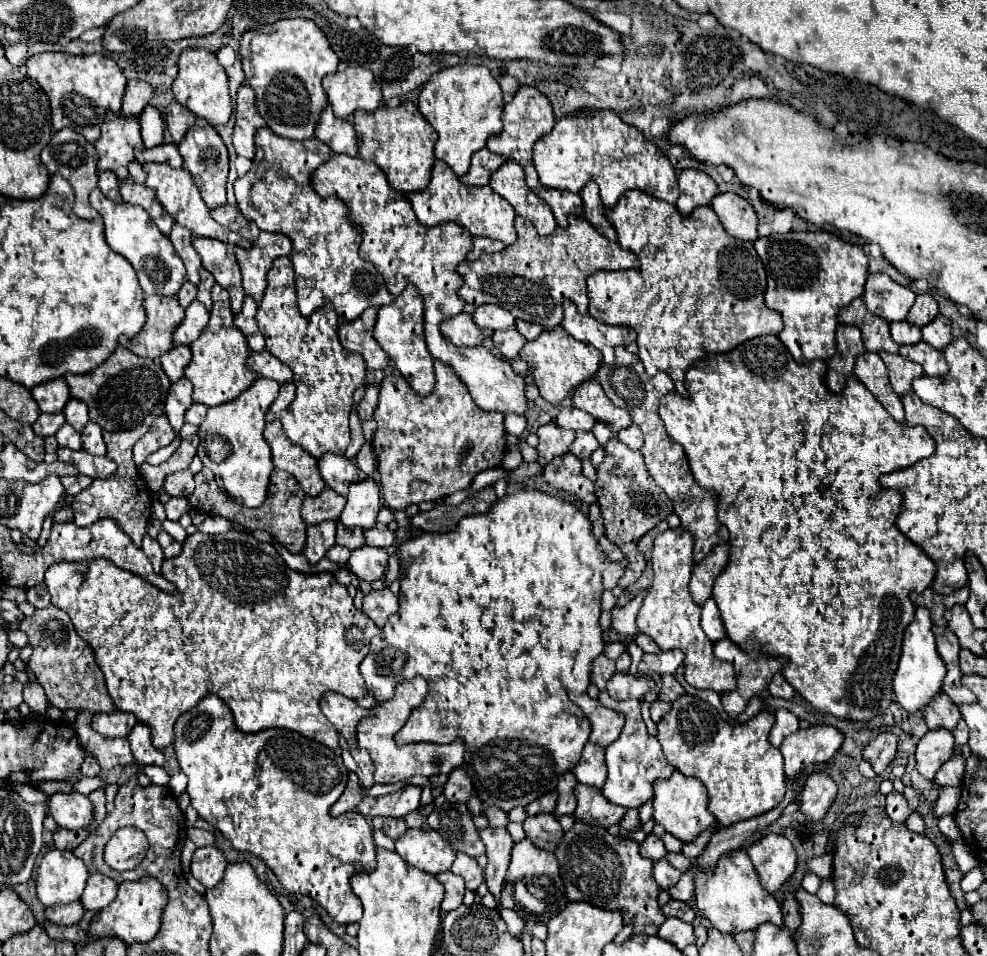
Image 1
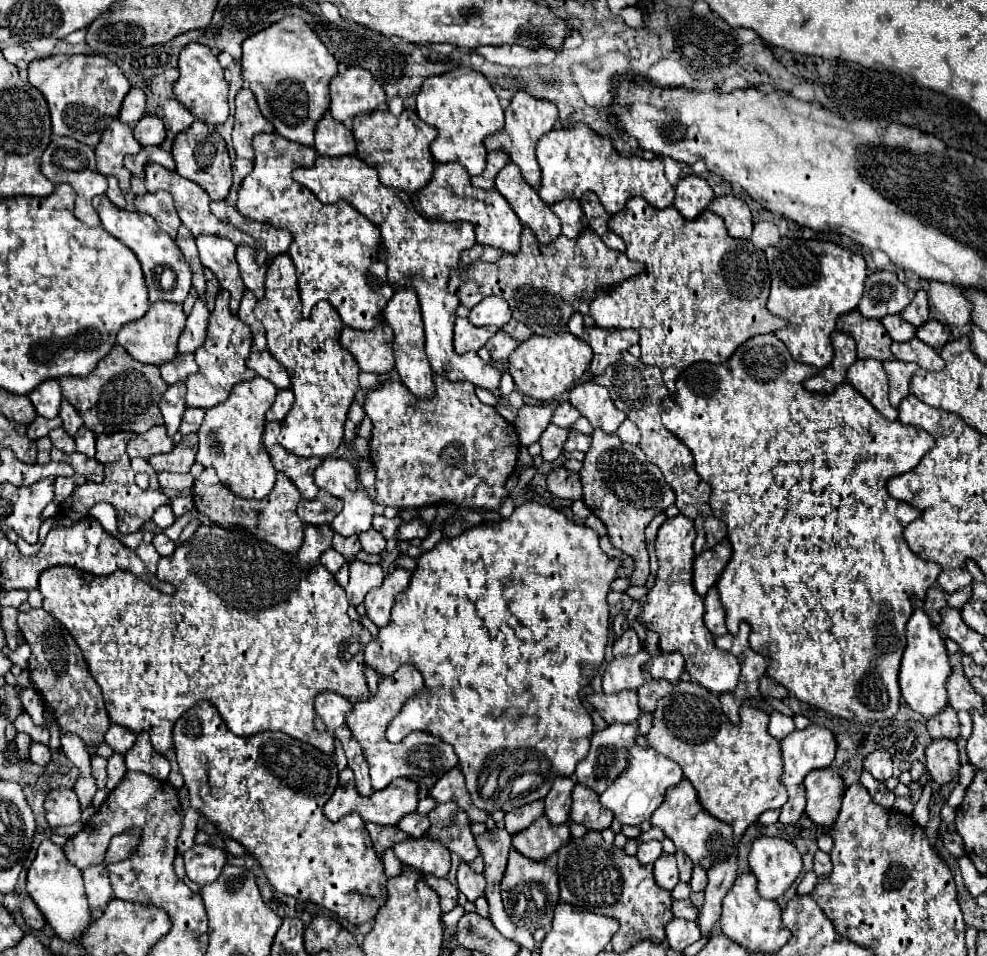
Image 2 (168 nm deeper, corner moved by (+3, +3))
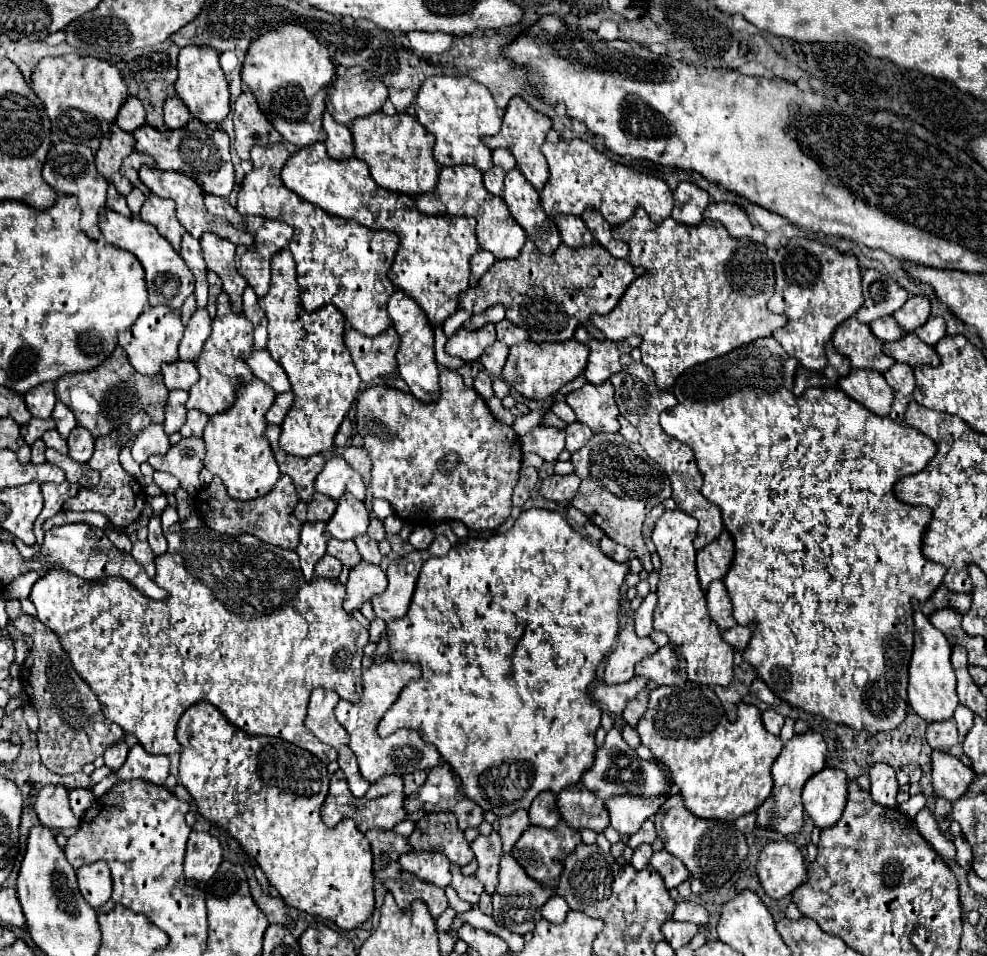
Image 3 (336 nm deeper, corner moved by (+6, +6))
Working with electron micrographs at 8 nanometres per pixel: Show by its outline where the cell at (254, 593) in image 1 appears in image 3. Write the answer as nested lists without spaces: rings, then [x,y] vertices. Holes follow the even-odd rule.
[[[201,526],[201,528],[177,532],[177,534],[167,532],[165,538],[169,542],[169,548],[167,548],[165,554],[155,558],[155,566],[157,566],[155,582],[163,590],[169,592],[169,598],[163,600],[163,602],[157,602],[157,600],[151,600],[151,598],[143,596],[135,586],[127,584],[125,578],[111,576],[111,578],[103,578],[99,582],[87,582],[87,580],[83,580],[83,578],[79,578],[79,576],[75,576],[75,574],[71,574],[63,568],[51,568],[43,578],[39,578],[35,582],[35,586],[31,590],[29,598],[37,608],[37,618],[45,626],[49,626],[53,632],[59,634],[63,648],[71,656],[73,668],[77,670],[79,676],[85,678],[85,682],[97,694],[105,718],[119,724],[127,734],[133,734],[147,752],[151,752],[151,754],[175,754],[181,748],[177,738],[175,738],[175,726],[177,726],[179,716],[191,704],[207,700],[213,706],[217,706],[231,724],[235,724],[239,730],[245,730],[247,734],[279,736],[287,742],[293,742],[299,748],[309,750],[311,754],[319,756],[327,764],[331,760],[335,760],[337,750],[323,744],[321,740],[317,740],[317,736],[311,734],[305,728],[305,712],[307,712],[307,702],[309,702],[309,696],[311,696],[313,688],[335,690],[343,700],[349,700],[349,702],[359,702],[361,696],[363,696],[361,658],[363,658],[363,646],[369,642],[369,632],[341,606],[343,598],[345,598],[345,586],[339,580],[319,578],[319,576],[315,576],[311,582],[305,582],[305,578],[301,574],[301,568],[299,568],[297,552],[265,544],[265,542],[261,542],[255,536],[249,536],[249,534],[229,536],[229,534],[219,534],[219,532],[215,532],[207,526]]]

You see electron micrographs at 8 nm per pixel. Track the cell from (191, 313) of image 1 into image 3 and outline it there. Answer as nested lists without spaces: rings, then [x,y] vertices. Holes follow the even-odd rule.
[[[197,308],[185,326],[185,336],[179,344],[179,358],[195,362],[209,334],[211,334],[211,318],[207,314],[207,308]]]

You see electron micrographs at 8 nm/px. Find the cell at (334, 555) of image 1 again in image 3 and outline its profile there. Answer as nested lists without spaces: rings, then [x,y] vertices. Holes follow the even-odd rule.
[[[325,554],[315,566],[315,574],[323,576],[323,578],[337,578],[341,568],[343,568],[343,564],[337,558],[331,558],[329,554]]]

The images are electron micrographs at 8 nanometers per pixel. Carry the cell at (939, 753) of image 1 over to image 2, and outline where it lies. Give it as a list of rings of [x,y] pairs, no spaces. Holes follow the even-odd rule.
[[[948,739],[932,741],[926,749],[926,761],[928,761],[926,767],[934,783],[948,785],[958,777],[960,759],[958,759],[958,749],[954,741],[948,741]]]

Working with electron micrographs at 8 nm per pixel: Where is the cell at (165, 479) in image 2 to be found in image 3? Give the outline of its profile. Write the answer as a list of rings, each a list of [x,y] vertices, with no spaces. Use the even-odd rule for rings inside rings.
[[[155,472],[153,480],[165,494],[173,494],[179,488],[179,480],[173,474],[167,474],[167,472]]]

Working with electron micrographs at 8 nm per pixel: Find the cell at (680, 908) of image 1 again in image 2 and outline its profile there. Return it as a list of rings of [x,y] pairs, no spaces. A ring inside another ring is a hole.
[[[690,899],[674,901],[672,903],[672,913],[674,913],[674,917],[686,919],[686,921],[696,921],[698,919],[698,909],[694,907],[694,903]]]

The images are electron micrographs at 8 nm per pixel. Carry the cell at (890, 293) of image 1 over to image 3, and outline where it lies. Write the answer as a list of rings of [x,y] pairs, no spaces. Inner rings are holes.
[[[863,270],[863,296],[865,302],[857,310],[855,318],[865,324],[893,314],[909,298],[909,294],[893,278],[881,274],[879,270]]]

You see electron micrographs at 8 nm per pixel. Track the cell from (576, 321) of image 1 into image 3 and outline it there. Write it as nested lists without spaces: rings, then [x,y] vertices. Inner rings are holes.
[[[577,326],[575,330],[575,340],[583,342],[589,346],[589,362],[587,362],[587,368],[585,368],[585,378],[587,382],[591,384],[601,384],[605,380],[609,380],[611,374],[619,372],[621,368],[621,354],[627,354],[631,352],[637,344],[639,344],[639,336],[631,336],[631,338],[625,338],[625,340],[617,340],[617,342],[609,342],[609,340],[595,340],[587,330],[585,326]]]

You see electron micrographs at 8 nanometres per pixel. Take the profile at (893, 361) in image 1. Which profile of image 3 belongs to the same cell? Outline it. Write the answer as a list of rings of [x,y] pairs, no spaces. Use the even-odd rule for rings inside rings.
[[[895,362],[883,376],[885,376],[887,384],[893,388],[893,396],[895,396],[889,418],[895,422],[903,422],[903,414],[907,410],[907,404],[913,400],[911,398],[911,392],[915,388],[913,368],[909,364]]]

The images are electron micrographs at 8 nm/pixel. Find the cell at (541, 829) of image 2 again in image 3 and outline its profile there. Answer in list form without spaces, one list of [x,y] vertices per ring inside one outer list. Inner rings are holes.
[[[563,820],[555,826],[555,828],[541,828],[541,826],[529,826],[521,838],[517,840],[517,844],[513,846],[511,854],[513,858],[525,868],[525,872],[535,878],[537,882],[543,882],[551,888],[557,886],[557,878],[559,878],[559,870],[563,870],[563,858],[567,856],[567,850],[573,850],[577,844],[581,842],[579,832],[569,828]]]

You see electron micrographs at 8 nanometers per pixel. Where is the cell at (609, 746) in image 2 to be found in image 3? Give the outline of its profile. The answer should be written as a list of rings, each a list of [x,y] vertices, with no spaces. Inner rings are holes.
[[[615,726],[607,732],[603,746],[597,748],[593,766],[589,770],[585,770],[585,774],[581,776],[581,784],[587,790],[591,790],[595,796],[599,796],[601,800],[607,800],[607,798],[611,798],[615,794],[623,794],[623,792],[653,796],[653,794],[661,794],[665,790],[663,772],[653,762],[641,760],[637,756],[637,752],[621,738],[621,732]]]

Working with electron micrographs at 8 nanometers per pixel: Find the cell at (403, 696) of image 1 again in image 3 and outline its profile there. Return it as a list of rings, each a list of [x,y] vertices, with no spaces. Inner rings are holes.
[[[385,660],[381,664],[373,664],[363,672],[363,698],[357,704],[351,702],[339,702],[335,708],[337,720],[343,724],[343,728],[349,732],[349,748],[357,756],[359,770],[363,778],[371,784],[375,784],[383,776],[403,776],[413,774],[419,770],[431,770],[441,762],[439,750],[425,742],[419,732],[415,730],[397,730],[387,738],[381,738],[377,734],[377,724],[383,718],[383,714],[391,708],[391,704],[397,700],[403,686],[407,686],[409,680],[421,676],[421,666],[413,662],[393,662]]]

